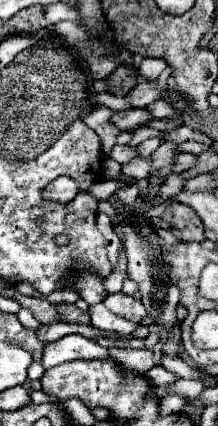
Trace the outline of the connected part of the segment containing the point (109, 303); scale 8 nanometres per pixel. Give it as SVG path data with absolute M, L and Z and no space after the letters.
M110 293L110 295L106 295L106 299L102 303L106 309L116 313L118 317L126 317L132 321L140 321L142 315L146 315L142 301L132 295L126 295L126 293Z

